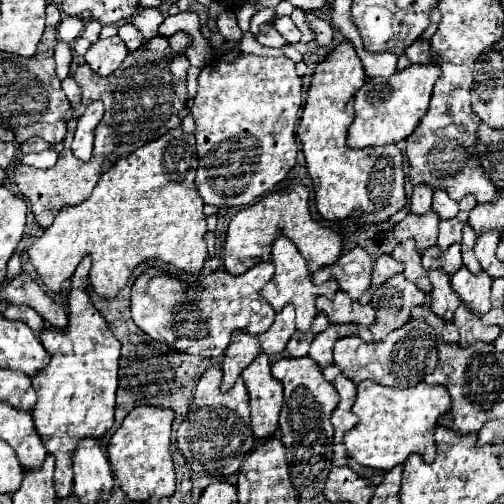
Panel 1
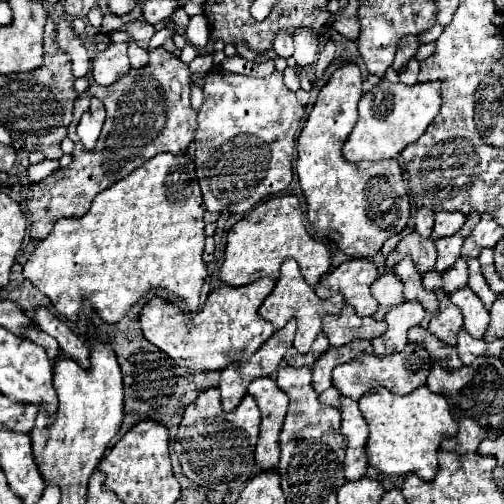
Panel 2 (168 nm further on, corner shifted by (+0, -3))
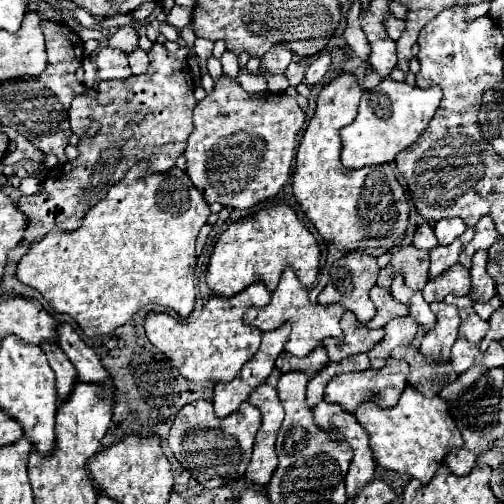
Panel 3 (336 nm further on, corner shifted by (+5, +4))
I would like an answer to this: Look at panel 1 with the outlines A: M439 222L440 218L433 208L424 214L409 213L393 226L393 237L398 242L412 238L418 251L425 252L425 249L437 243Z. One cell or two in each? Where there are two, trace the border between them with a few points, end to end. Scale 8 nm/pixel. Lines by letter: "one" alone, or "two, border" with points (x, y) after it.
A: one

